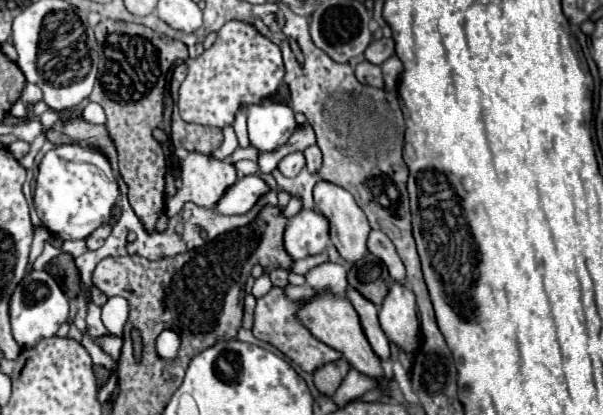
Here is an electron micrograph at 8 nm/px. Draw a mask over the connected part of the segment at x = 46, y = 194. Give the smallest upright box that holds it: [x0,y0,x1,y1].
[33,145,119,239]

